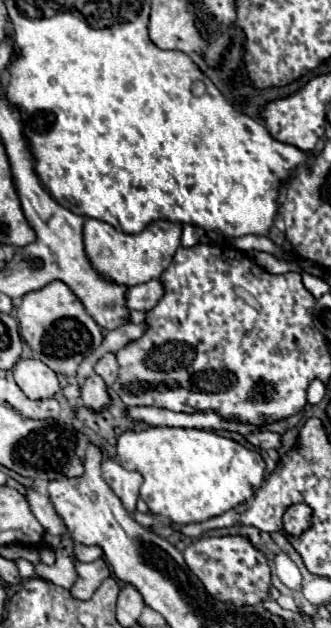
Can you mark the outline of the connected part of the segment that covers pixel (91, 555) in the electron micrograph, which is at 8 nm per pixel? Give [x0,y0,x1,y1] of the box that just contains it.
[76,545,102,563]

